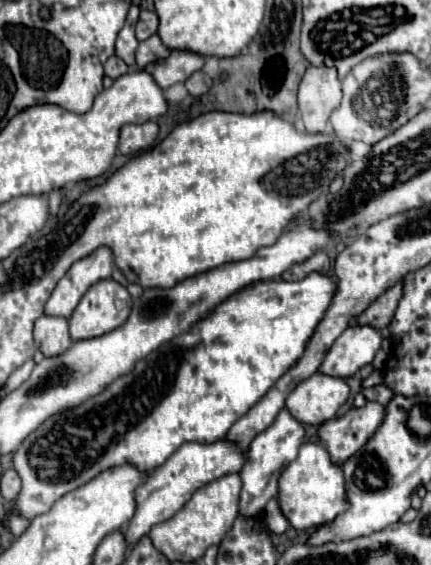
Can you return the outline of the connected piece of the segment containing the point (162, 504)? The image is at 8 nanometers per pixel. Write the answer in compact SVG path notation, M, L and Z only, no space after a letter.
M219 440L213 444L185 442L179 450L175 450L175 454L171 454L167 458L167 462L163 466L155 468L147 476L147 480L137 486L137 490L135 490L135 504L137 504L135 516L131 518L127 528L123 530L129 548L137 546L137 542L149 534L151 526L169 520L177 510L181 510L183 504L191 498L191 494L197 488L201 488L201 486L205 486L205 484L209 484L225 474L239 472L243 462L245 462L245 456L241 454L241 450L227 440Z

